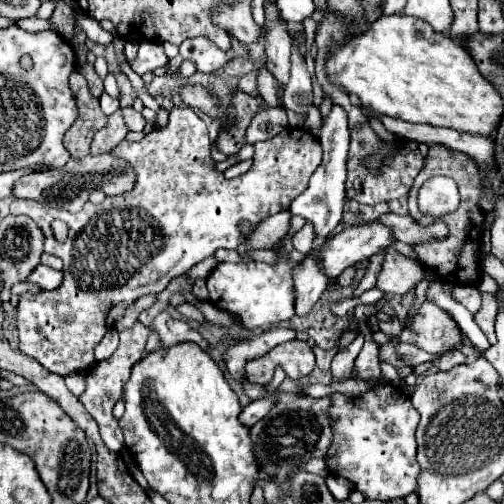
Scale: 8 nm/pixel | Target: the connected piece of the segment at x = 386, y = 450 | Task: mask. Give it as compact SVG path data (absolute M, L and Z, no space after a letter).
M377 385L375 389L367 391L363 397L355 397L355 399L345 397L345 395L341 395L341 393L333 393L333 409L331 409L331 417L333 417L333 445L329 447L327 457L325 457L325 459L327 459L327 467L329 467L329 473L331 473L331 475L339 475L339 477L349 479L349 481L355 485L355 489L357 489L357 491L361 491L361 493L365 493L365 495L367 495L367 499L377 499L377 501L401 499L401 497L405 497L405 495L409 495L411 491L415 491L415 489L417 489L417 477L419 477L419 471L421 471L421 469L419 469L419 465L417 465L417 461L415 461L415 457L417 457L415 429L417 429L417 423L419 423L419 415L415 413L415 409L413 409L411 401L399 393L399 389L395 389L395 387L391 387L391 385Z

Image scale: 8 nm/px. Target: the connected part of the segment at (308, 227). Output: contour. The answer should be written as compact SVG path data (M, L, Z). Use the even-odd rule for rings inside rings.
M305 223L305 227L303 229L299 229L293 237L291 237L291 241L293 241L293 247L297 249L297 251L301 251L301 253L309 253L309 249L311 249L311 243L313 243L313 225L311 223Z

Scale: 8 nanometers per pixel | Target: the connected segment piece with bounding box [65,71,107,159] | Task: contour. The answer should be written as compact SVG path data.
M73 71L69 81L77 99L79 117L65 135L65 149L71 153L71 157L81 159L89 155L93 135L107 125L107 117L99 107L99 99L89 93L87 81L79 71Z

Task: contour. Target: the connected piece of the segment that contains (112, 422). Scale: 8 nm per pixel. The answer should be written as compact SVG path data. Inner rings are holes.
M137 321L133 327L129 327L129 329L119 333L121 343L119 343L117 351L109 359L105 359L101 363L95 363L87 371L87 389L85 389L85 393L79 399L81 399L83 407L91 413L91 417L97 421L99 431L101 431L101 439L105 441L107 449L111 449L111 451L119 451L123 447L123 433L121 433L121 427L119 427L117 419L113 417L113 407L115 407L115 403L117 403L117 399L119 399L119 395L123 391L125 381L129 379L131 367L137 361L141 361L141 357L143 357L147 335L149 335L149 327L145 327L145 325L141 325Z

